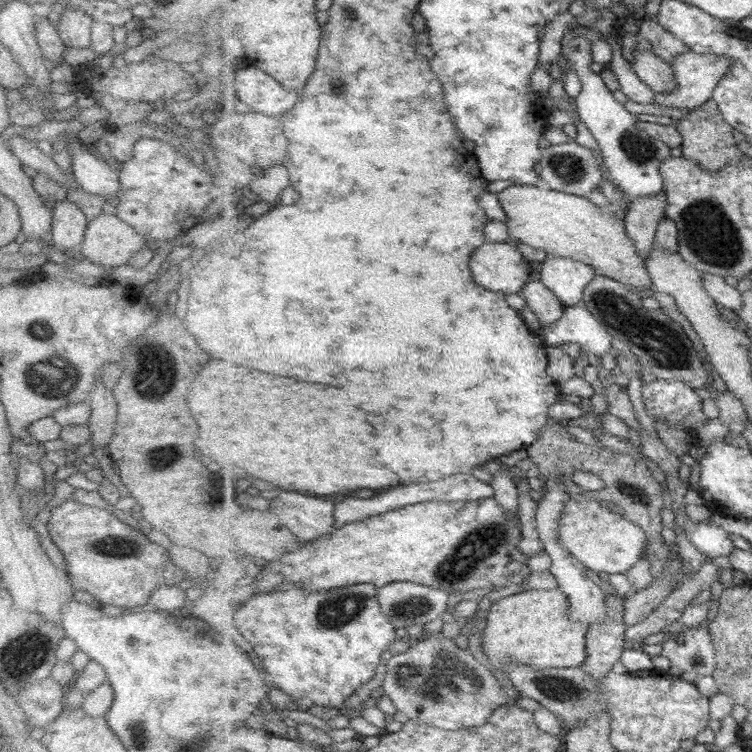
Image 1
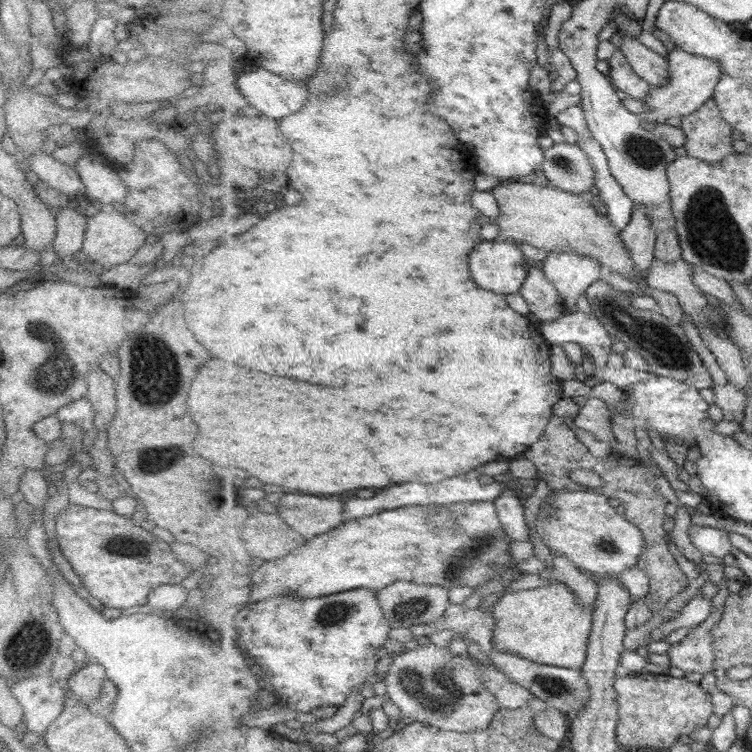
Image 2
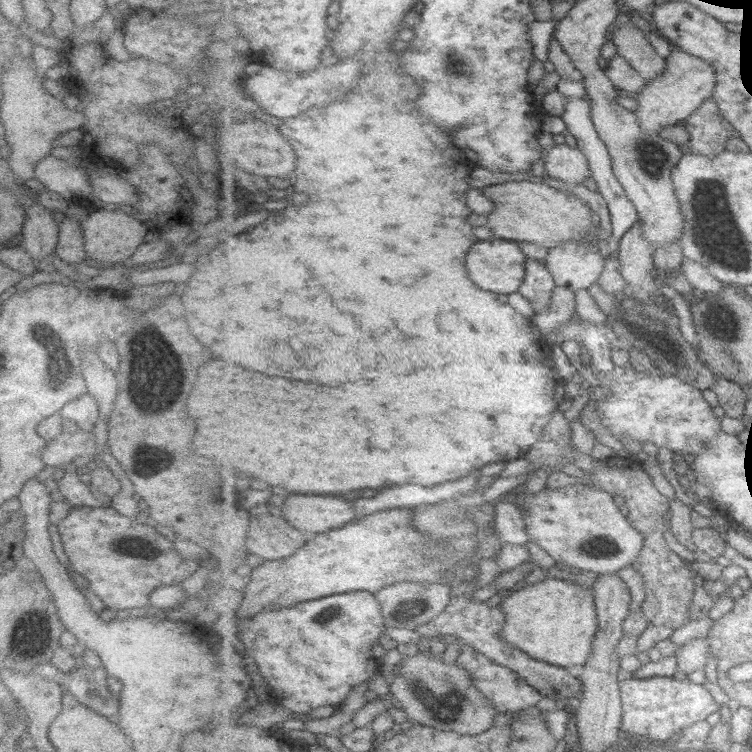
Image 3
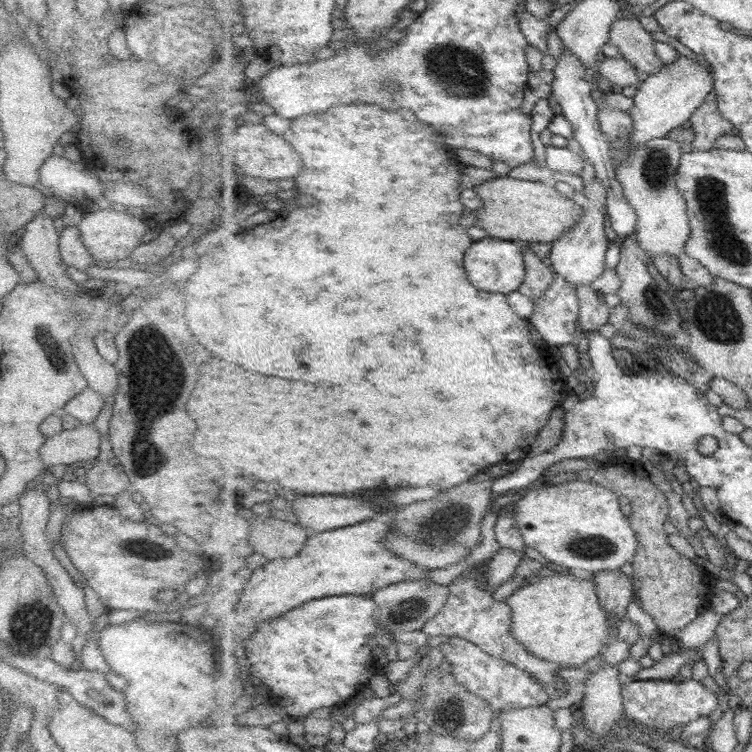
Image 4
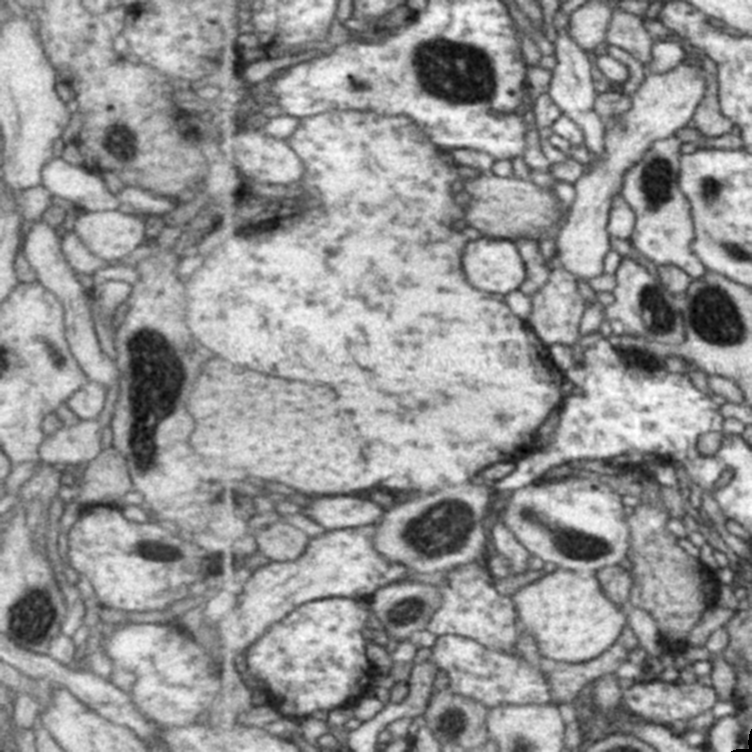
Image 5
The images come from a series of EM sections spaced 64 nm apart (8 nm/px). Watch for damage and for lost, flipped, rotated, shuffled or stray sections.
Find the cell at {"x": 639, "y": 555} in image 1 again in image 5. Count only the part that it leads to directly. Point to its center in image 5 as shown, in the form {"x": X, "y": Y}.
{"x": 579, "y": 524}

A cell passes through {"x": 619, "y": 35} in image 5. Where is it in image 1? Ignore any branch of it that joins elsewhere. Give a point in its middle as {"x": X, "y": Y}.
{"x": 660, "y": 76}

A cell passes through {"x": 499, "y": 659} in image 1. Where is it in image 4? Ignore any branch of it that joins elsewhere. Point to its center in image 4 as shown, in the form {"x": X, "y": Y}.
{"x": 557, "y": 619}

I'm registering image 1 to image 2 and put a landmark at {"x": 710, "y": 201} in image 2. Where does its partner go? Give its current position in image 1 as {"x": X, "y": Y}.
{"x": 710, "y": 201}

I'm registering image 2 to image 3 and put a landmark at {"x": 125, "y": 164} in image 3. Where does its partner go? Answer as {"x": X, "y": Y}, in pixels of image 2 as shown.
{"x": 125, "y": 164}

